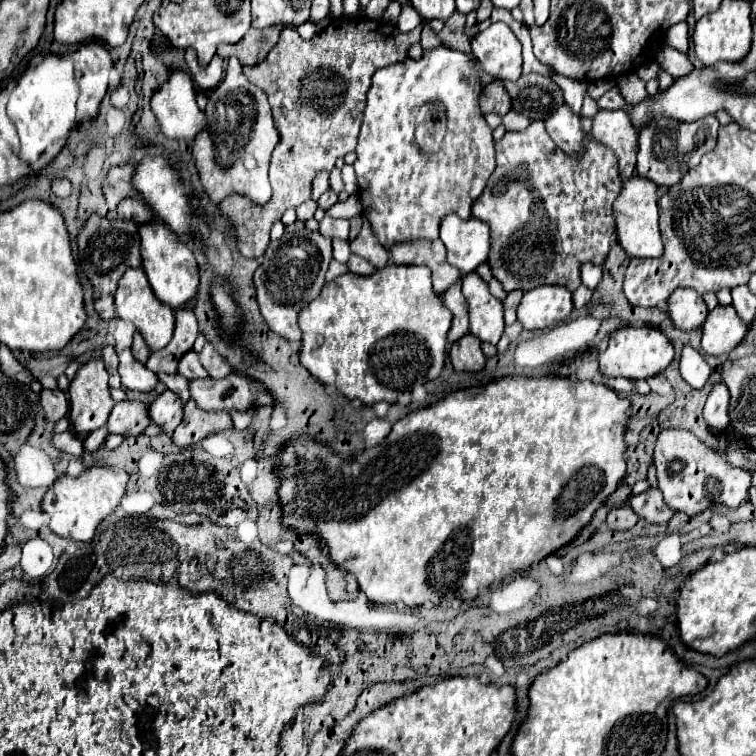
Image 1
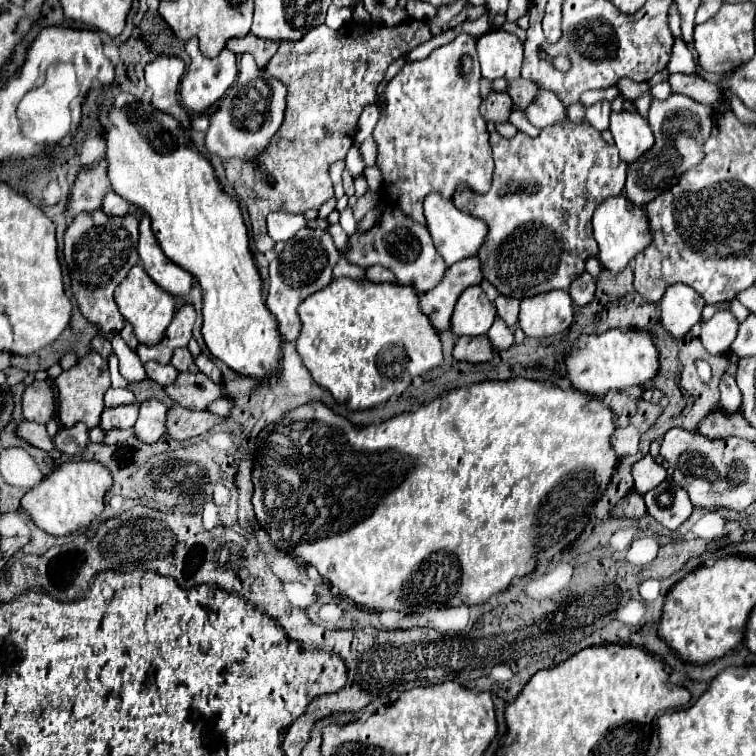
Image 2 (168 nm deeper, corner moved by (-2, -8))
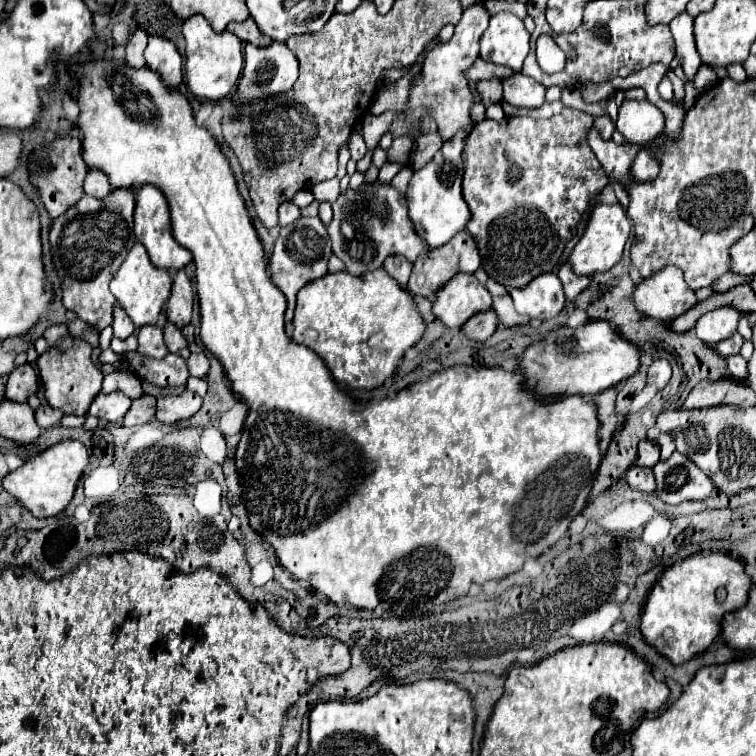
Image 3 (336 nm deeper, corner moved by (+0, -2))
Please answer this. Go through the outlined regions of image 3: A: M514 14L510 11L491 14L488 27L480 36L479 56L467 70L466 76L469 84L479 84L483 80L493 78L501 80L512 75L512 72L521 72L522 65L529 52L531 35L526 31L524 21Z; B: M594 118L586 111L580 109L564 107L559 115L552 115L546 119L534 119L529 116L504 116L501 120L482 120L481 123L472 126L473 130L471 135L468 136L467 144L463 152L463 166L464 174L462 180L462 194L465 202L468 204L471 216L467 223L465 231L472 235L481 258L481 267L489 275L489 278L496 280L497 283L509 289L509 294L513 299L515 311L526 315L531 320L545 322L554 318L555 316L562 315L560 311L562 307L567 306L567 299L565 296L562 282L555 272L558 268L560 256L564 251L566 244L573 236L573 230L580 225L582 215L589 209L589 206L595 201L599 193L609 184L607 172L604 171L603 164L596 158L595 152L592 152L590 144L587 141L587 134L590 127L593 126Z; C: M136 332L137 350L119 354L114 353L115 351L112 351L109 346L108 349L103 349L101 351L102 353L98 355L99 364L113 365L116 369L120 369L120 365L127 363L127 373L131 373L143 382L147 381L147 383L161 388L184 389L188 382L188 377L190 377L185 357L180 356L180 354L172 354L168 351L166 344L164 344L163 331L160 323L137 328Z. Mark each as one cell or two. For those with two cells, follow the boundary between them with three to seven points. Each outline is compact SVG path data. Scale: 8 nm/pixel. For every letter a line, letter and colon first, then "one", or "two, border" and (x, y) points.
A: two, border (479, 56), (488, 61), (507, 66), (512, 71)
B: two, border (554, 271), (541, 273), (526, 285), (514, 286), (509, 289)
C: two, border (137, 350), (151, 358), (159, 359), (169, 352)

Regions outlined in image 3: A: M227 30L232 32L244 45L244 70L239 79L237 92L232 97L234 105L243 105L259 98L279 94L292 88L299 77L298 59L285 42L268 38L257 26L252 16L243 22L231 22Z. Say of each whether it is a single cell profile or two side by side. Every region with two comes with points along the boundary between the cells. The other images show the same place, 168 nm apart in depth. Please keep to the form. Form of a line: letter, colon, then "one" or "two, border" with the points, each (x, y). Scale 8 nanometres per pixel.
A: two, border (273, 40), (266, 46), (261, 47), (251, 43), (244, 45)

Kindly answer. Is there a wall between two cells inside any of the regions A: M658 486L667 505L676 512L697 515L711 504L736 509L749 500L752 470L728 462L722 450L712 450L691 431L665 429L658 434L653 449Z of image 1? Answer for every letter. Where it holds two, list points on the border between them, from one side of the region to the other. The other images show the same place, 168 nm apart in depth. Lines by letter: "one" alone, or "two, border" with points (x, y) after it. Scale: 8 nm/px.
A: one

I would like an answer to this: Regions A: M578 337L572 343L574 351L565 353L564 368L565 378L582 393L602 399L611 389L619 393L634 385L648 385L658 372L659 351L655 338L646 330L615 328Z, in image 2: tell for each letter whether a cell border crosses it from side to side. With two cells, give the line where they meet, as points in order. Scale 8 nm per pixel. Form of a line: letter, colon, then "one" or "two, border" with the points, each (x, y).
A: one

